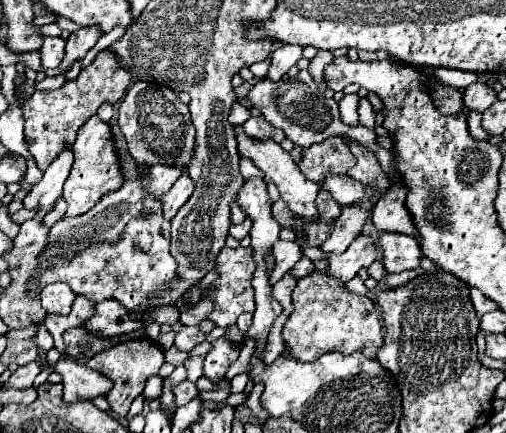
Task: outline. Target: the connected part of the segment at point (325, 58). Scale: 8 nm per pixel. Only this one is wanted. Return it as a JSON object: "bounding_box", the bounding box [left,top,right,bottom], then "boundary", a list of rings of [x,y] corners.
{"bounding_box":[309,50,333,94],"boundary":[[[319,50],[319,54],[311,60],[311,68],[309,68],[309,72],[311,72],[311,76],[315,78],[315,82],[319,84],[319,88],[321,88],[321,92],[325,94],[325,86],[321,86],[321,80],[323,80],[323,68],[327,68],[331,62],[333,62],[333,52],[329,52],[329,50]]]}

